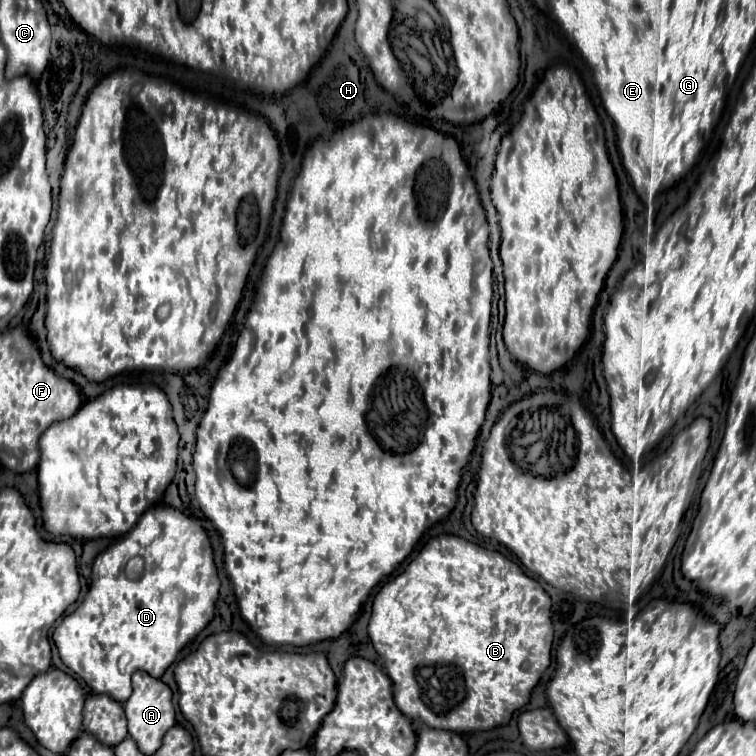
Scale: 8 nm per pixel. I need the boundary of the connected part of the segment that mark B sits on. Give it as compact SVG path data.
M438 535L438 537L430 539L424 545L424 549L408 563L408 567L400 575L396 575L392 581L382 585L380 591L376 593L376 599L372 605L372 617L370 617L370 625L368 625L368 637L374 645L374 649L378 651L378 655L382 655L388 677L394 681L392 683L394 685L394 701L396 701L398 709L404 715L408 715L410 719L424 721L428 727L456 731L456 733L486 731L486 729L492 729L494 725L504 725L516 709L520 709L522 705L528 703L530 691L534 689L534 685L540 681L542 673L550 665L552 633L554 631L552 631L552 621L550 621L550 597L542 589L542 585L536 583L534 579L530 579L518 563L514 563L500 551L484 549L484 547L480 547L472 541L466 541L458 535Z

